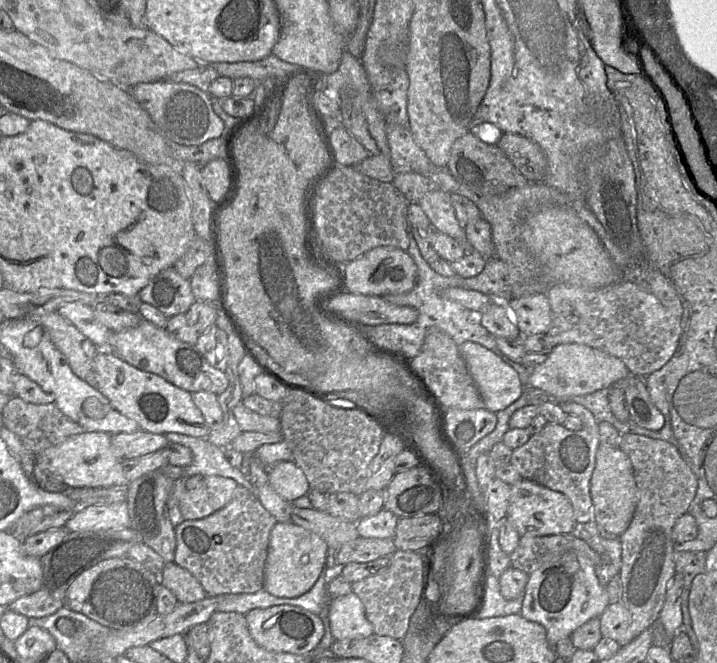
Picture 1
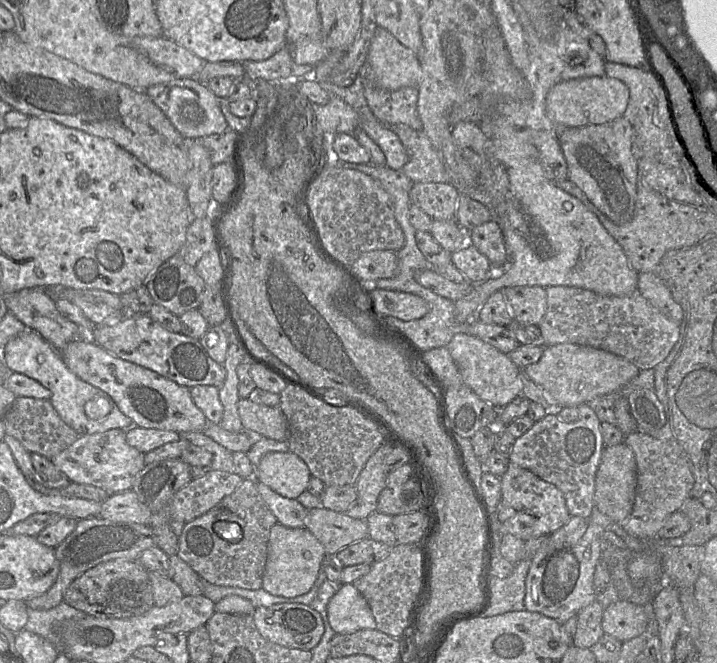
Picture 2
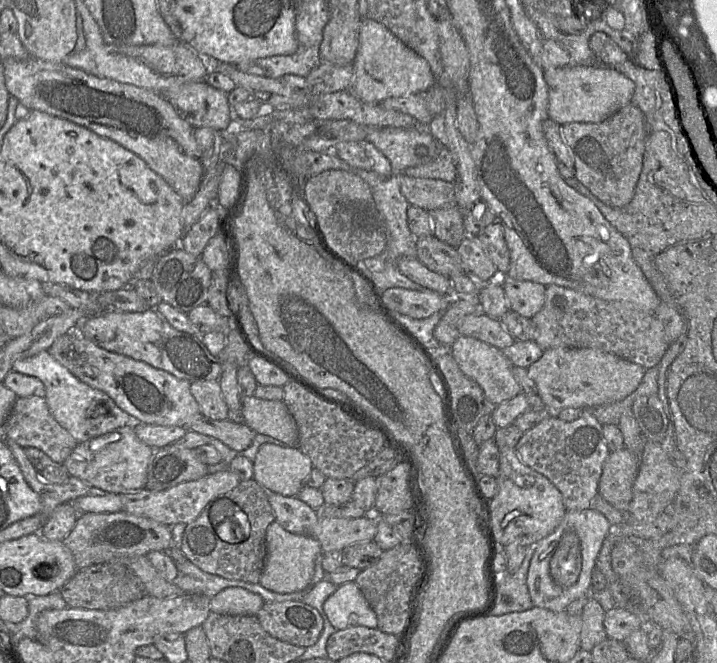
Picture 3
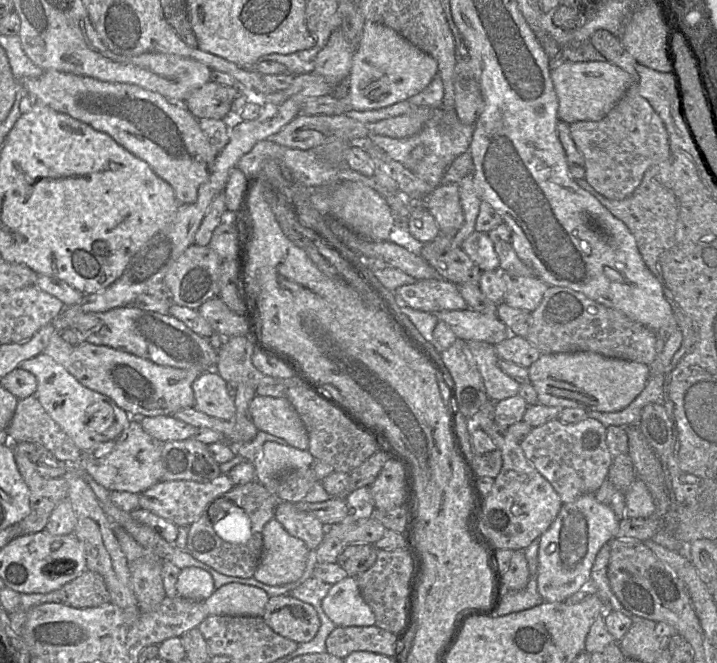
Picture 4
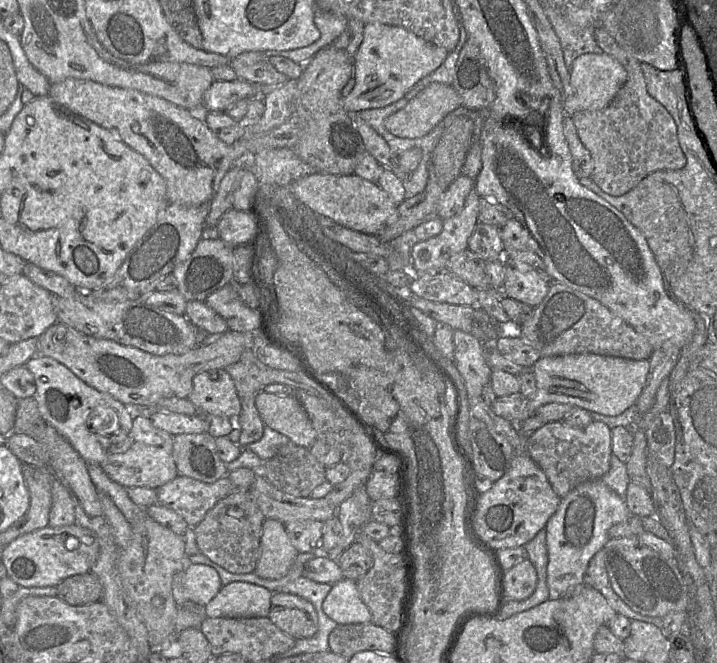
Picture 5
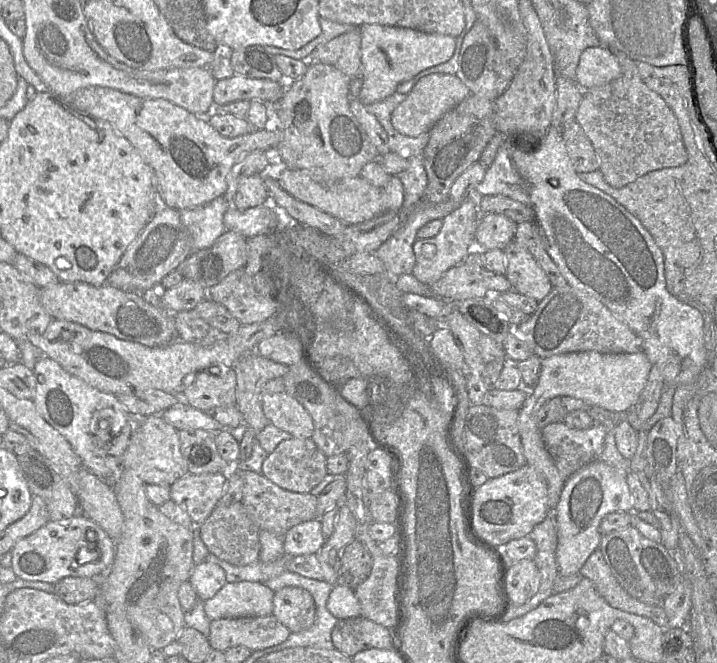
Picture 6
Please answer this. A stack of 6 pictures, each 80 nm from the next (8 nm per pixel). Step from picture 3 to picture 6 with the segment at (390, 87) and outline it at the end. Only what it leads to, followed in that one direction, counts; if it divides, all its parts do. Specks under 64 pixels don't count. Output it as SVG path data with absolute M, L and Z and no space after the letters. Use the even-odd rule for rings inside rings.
M364 24L359 29L362 88L357 98L365 106L389 97L401 83L412 79L421 71L448 61L456 46L455 37L410 28Z

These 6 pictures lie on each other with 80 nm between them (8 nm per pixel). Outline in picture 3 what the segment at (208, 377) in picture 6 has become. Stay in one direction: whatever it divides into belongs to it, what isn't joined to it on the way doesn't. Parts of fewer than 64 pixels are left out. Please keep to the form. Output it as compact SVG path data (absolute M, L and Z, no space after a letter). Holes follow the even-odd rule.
M219 380L193 382L190 392L202 415L212 420L228 420L228 407L222 397Z

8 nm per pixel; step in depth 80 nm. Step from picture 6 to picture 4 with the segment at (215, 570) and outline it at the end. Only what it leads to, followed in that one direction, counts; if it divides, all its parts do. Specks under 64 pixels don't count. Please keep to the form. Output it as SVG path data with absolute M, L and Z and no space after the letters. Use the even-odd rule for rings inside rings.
M187 567L181 570L176 589L177 596L202 602L215 592L212 576L207 571L197 567Z

